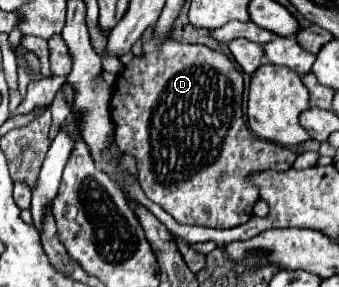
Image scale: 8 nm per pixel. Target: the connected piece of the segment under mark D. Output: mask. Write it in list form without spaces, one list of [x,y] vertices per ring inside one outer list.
[[[153,37],[149,43],[143,43],[143,55],[133,57],[133,61],[119,71],[111,97],[117,147],[137,159],[143,193],[183,225],[229,229],[249,221],[253,205],[259,199],[259,189],[249,185],[247,177],[267,169],[287,171],[297,159],[291,149],[273,141],[263,141],[263,147],[253,149],[255,137],[243,121],[241,95],[243,75],[223,53],[205,45],[189,45],[173,39],[155,41]]]

